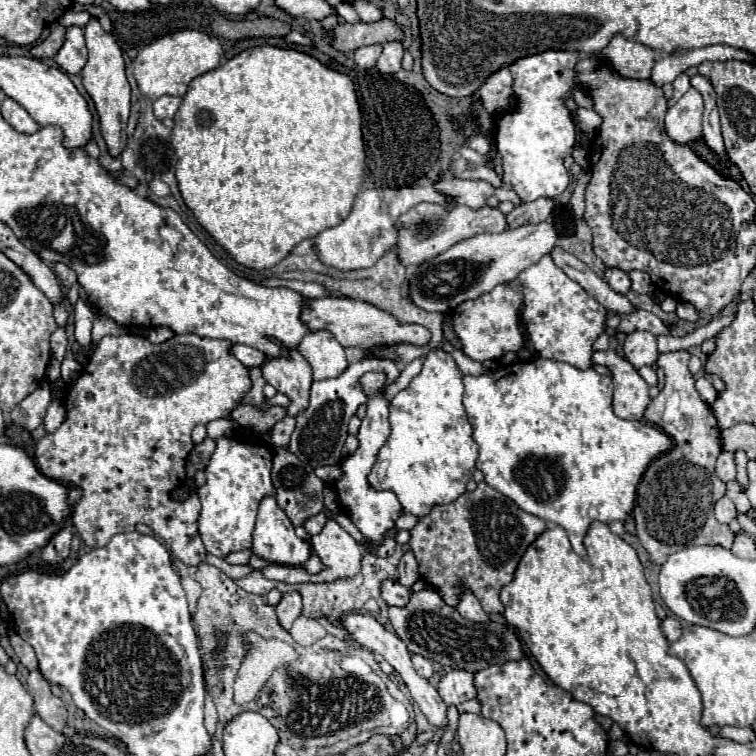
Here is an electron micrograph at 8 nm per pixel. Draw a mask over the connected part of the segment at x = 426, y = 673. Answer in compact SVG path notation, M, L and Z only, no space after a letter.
M415 654L413 656L414 661L414 670L424 678L424 680L428 680L430 676L432 676L432 672L434 672L434 668L432 664L430 664L430 660L428 658L422 658L422 656Z

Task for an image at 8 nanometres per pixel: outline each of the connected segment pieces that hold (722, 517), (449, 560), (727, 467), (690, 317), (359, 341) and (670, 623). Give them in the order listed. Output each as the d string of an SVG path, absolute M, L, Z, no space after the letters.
M722 496L716 506L714 506L714 514L716 514L716 520L718 522L732 522L736 518L736 508L734 508L734 502L728 498L728 496Z
M480 482L474 492L464 492L450 504L434 506L428 516L420 518L420 522L410 530L412 538L410 538L408 546L418 560L422 580L428 582L432 588L436 588L448 606L456 606L458 596L468 588L476 594L482 608L488 614L492 614L492 612L504 612L504 604L500 602L500 590L514 580L514 572L516 572L518 562L524 556L526 548L544 530L546 530L544 520L520 510L510 498L506 498L498 490L490 488L486 482Z
M722 452L722 454L718 456L716 476L718 476L722 482L730 482L730 480L736 478L736 464L734 464L734 454L732 454L732 452Z
M680 302L680 304L678 304L676 314L678 314L678 318L684 318L684 320L688 320L688 322L696 322L696 320L698 320L696 308L694 308L692 304L686 304L686 302Z
M334 296L334 298L318 298L310 300L310 308L302 312L302 320L308 324L310 330L328 330L336 336L336 340L348 348L360 348L370 350L374 346L388 346L388 344L414 344L414 346L426 346L430 342L430 332L420 324L400 324L392 314L362 302L352 300L346 296Z
M666 618L662 622L662 632L668 638L668 642L676 642L680 638L680 634L682 634L682 626L680 626L680 622L676 618Z

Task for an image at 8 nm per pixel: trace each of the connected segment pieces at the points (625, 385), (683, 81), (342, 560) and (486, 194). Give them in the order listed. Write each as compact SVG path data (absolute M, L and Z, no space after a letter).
M608 348L604 352L594 352L592 362L604 364L612 372L614 414L626 420L642 420L650 396L648 396L648 384L638 374L638 370L614 348Z
M680 74L680 76L674 80L674 96L672 96L672 100L668 100L668 104L670 104L670 106L676 104L676 102L680 100L680 96L682 96L688 88L690 88L690 78L688 78L686 74Z
M328 520L324 530L312 536L312 546L326 568L312 574L310 582L334 582L354 578L360 572L364 548L338 522Z
M444 176L436 182L436 188L450 196L458 204L466 204L470 208L480 208L486 204L491 196L498 196L500 200L510 200L514 204L520 202L518 194L510 188L495 188L483 180L460 180L454 176Z

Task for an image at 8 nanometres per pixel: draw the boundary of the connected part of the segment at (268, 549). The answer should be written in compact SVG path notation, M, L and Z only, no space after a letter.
M264 496L260 502L252 550L256 556L262 556L262 558L270 560L272 564L288 564L288 566L302 566L310 556L310 544L306 540L300 540L294 534L292 522L288 520L286 512L282 508L278 508L274 496Z

